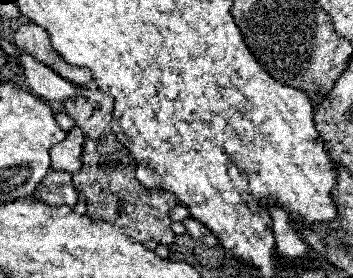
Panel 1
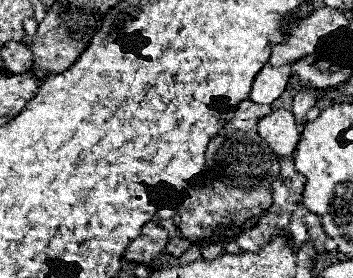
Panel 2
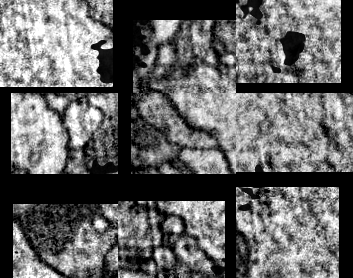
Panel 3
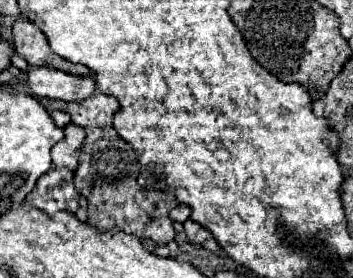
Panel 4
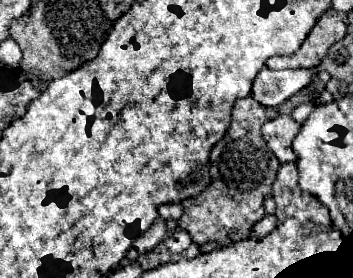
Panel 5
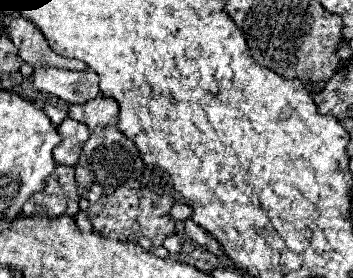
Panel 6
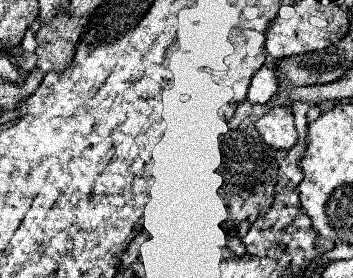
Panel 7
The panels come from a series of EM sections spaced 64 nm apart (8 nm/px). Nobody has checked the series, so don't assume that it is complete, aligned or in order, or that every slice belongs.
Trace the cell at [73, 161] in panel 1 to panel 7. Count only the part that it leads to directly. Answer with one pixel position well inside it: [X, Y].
[277, 127]

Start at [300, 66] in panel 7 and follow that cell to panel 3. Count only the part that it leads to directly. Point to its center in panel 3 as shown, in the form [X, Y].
[144, 147]

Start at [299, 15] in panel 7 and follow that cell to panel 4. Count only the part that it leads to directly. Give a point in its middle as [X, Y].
[30, 42]

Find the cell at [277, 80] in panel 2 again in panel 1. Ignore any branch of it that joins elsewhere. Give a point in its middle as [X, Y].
[46, 85]

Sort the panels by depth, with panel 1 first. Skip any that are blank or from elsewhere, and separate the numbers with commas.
1, 4, 6, 5, 3, 2, 7

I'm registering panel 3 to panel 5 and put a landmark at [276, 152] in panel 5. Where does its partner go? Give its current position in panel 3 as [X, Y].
[86, 140]

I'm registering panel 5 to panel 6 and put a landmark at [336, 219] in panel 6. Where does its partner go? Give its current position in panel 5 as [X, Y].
[16, 219]

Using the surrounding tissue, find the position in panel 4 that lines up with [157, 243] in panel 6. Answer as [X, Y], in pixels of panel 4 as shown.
[157, 243]

